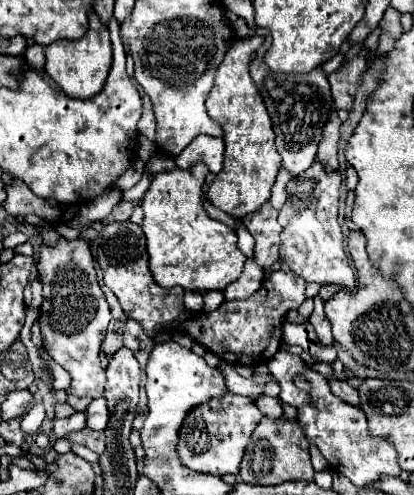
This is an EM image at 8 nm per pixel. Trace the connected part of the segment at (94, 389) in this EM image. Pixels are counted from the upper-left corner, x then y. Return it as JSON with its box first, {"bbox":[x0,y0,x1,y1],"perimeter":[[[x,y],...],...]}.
{"bbox":[37,239,111,397],"perimeter":[[[61,239],[55,247],[41,247],[37,261],[39,277],[43,279],[41,333],[45,351],[71,375],[67,395],[101,397],[105,387],[105,369],[99,361],[101,343],[111,321],[109,303],[97,283],[95,261],[89,243],[83,239]]]}

